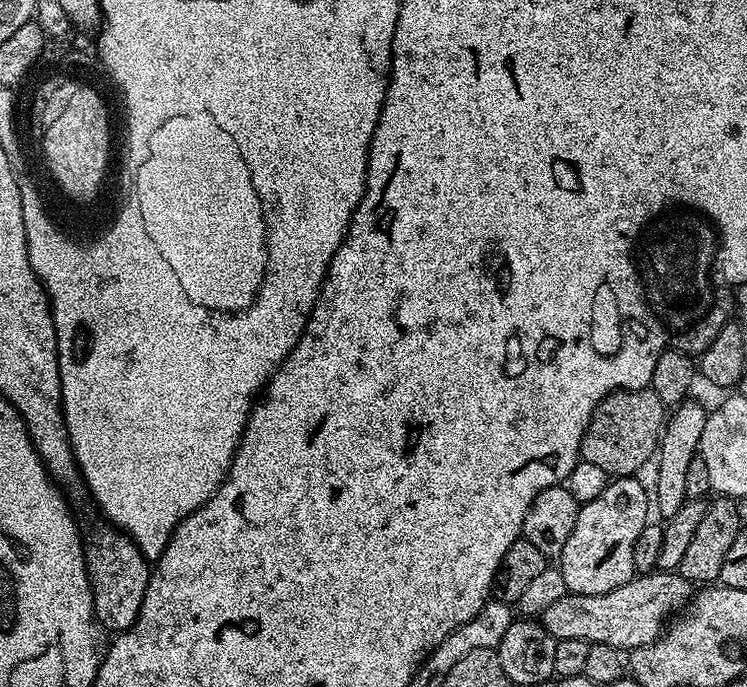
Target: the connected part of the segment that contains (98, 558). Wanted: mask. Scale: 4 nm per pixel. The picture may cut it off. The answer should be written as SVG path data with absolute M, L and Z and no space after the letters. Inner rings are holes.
M119 530L108 531L112 532L104 532L92 541L87 541L84 561L88 567L88 581L92 587L92 611L97 625L101 629L109 628L112 634L119 634L136 625L138 610L146 594L150 564L131 536Z

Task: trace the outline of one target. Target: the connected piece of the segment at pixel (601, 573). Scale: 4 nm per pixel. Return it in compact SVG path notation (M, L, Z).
M617 476L609 479L598 498L580 505L578 522L574 522L574 530L570 530L570 538L566 538L566 546L562 546L562 554L558 558L558 567L566 582L569 593L606 594L610 590L618 590L632 577L637 575L634 566L634 542L638 542L638 534L649 524L650 492L636 476Z

